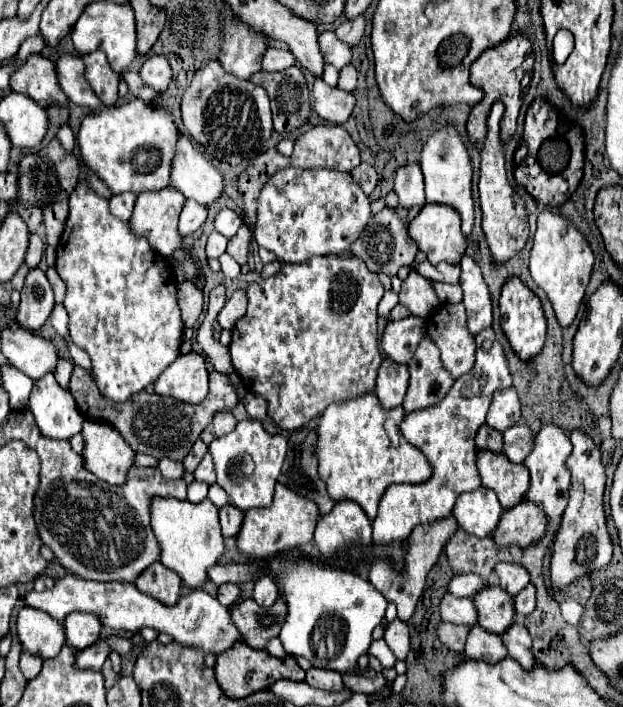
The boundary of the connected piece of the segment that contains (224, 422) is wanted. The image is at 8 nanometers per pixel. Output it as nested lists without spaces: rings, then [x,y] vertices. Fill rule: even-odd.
[[[220,412],[220,414],[216,414],[214,420],[204,428],[204,432],[200,434],[200,438],[202,438],[204,444],[210,444],[214,438],[220,438],[220,436],[232,432],[234,426],[236,426],[236,418],[234,418],[232,414]]]

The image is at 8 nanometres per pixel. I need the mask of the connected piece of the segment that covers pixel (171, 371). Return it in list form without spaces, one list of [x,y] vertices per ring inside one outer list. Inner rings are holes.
[[[198,352],[180,354],[154,382],[156,392],[186,404],[200,404],[208,396],[208,370]]]

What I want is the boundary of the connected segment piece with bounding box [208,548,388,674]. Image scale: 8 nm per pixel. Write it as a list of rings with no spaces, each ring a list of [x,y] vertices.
[[[288,548],[266,560],[248,564],[220,564],[208,572],[214,584],[226,582],[256,582],[268,576],[286,602],[286,620],[280,630],[280,642],[288,654],[302,656],[316,668],[334,670],[340,674],[358,672],[358,658],[372,646],[372,630],[382,622],[388,602],[360,574],[352,570],[332,568],[316,558],[308,558],[298,548]]]

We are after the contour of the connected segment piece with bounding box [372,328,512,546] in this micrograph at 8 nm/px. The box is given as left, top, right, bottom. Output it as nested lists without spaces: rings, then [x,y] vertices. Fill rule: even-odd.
[[[486,328],[476,336],[476,366],[460,376],[444,400],[436,406],[408,412],[400,422],[402,436],[432,464],[432,476],[422,484],[402,484],[390,486],[378,506],[378,516],[372,522],[374,544],[388,546],[402,542],[410,536],[412,528],[418,524],[432,524],[444,520],[452,514],[454,502],[462,492],[472,492],[480,488],[480,476],[476,470],[476,446],[474,436],[486,420],[486,412],[496,388],[508,388],[512,376],[508,364],[498,344],[492,328]]]

